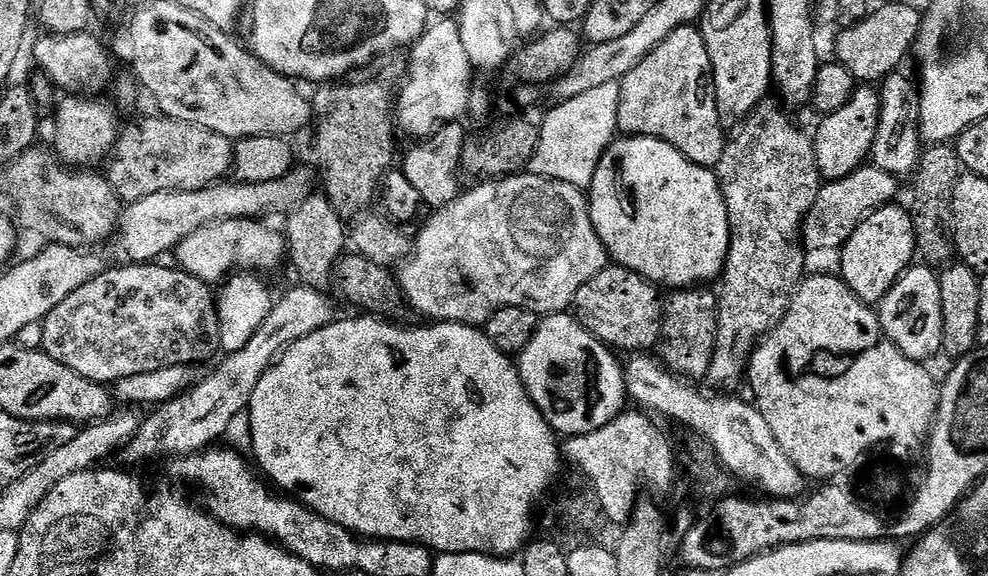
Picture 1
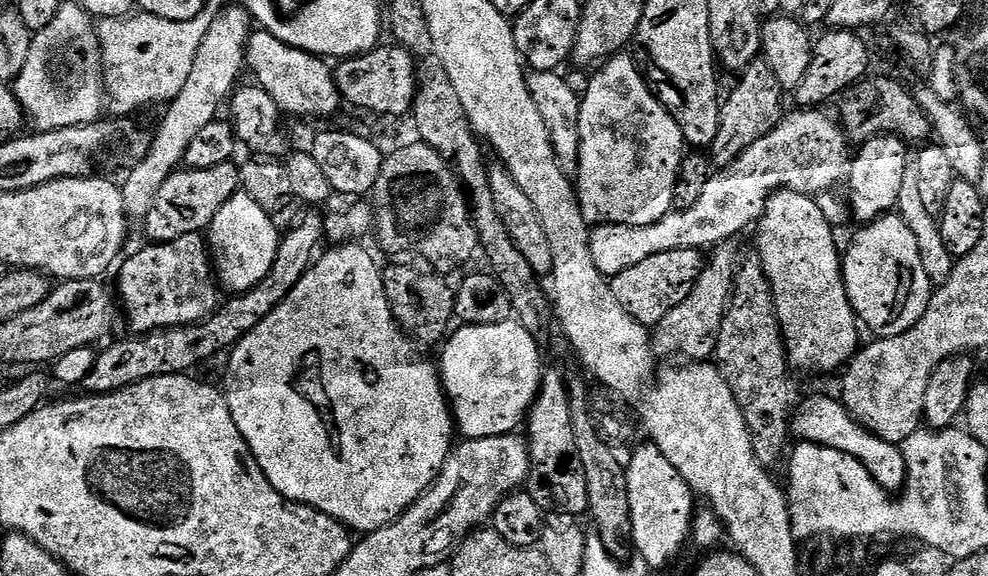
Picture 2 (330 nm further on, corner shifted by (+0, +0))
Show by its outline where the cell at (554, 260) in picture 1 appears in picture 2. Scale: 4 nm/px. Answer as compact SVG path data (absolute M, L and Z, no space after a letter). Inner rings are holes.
M801 109L785 113L783 120L776 128L770 130L764 137L758 139L752 146L741 153L733 164L726 168L713 171L703 181L701 193L689 209L667 212L658 222L650 226L630 226L629 224L598 224L591 229L588 245L590 254L594 258L594 266L598 266L600 273L606 277L613 278L622 274L638 262L651 258L656 254L664 254L666 251L694 251L711 250L718 244L731 241L732 236L744 232L748 227L759 221L764 213L766 202L774 193L781 190L794 193L802 193L803 196L813 198L825 195L831 191L839 181L840 183L847 175L848 160L844 150L848 147L847 137L841 127L833 120L826 118L821 109Z

